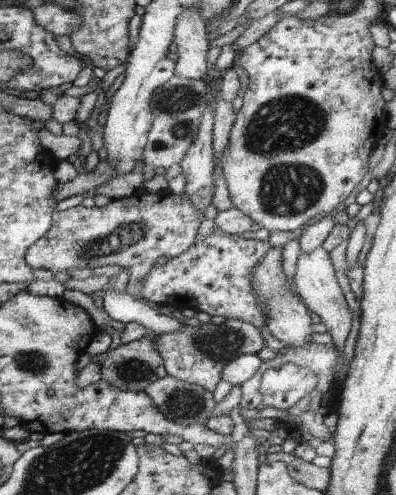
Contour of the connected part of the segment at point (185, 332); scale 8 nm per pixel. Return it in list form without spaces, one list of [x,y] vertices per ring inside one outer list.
[[[222,318],[198,326],[186,322],[186,326],[179,331],[156,335],[153,346],[157,347],[158,354],[164,359],[165,369],[170,376],[214,392],[221,381],[222,368],[228,362],[232,362],[241,354],[257,354],[265,345],[257,326],[240,319]]]

